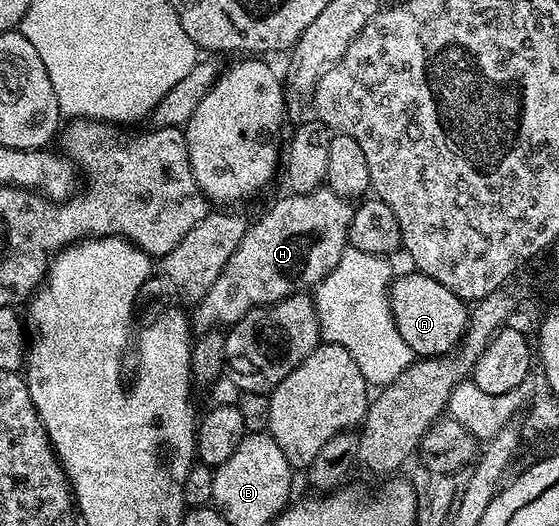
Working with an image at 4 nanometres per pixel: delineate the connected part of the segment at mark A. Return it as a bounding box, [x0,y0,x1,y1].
[388,272,469,358]

